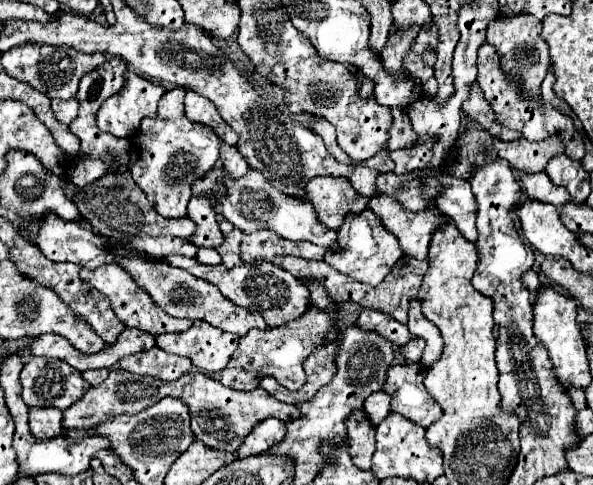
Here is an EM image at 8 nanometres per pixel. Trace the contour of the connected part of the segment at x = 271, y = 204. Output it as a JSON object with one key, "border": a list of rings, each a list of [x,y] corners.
{"border":[[[214,167],[214,170],[208,176],[204,176],[204,180],[196,180],[196,184],[192,186],[192,194],[210,192],[214,188],[216,180],[222,180],[224,186],[228,188],[226,200],[222,204],[216,204],[216,210],[234,228],[242,230],[244,234],[252,234],[256,230],[272,230],[286,240],[308,240],[316,246],[336,248],[336,230],[328,230],[316,220],[316,212],[314,212],[312,204],[308,200],[300,200],[300,198],[294,198],[294,196],[286,196],[284,192],[276,192],[276,188],[272,188],[264,180],[260,170],[248,168],[248,172],[242,178],[233,180],[222,168]]]}

